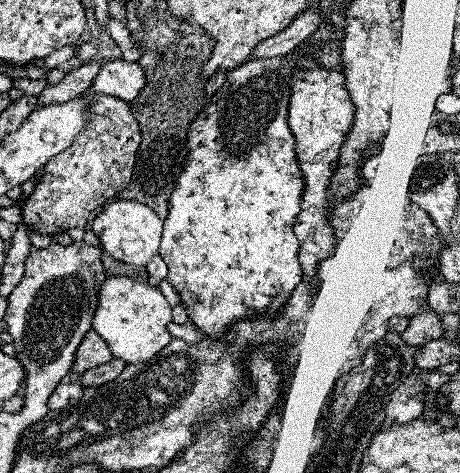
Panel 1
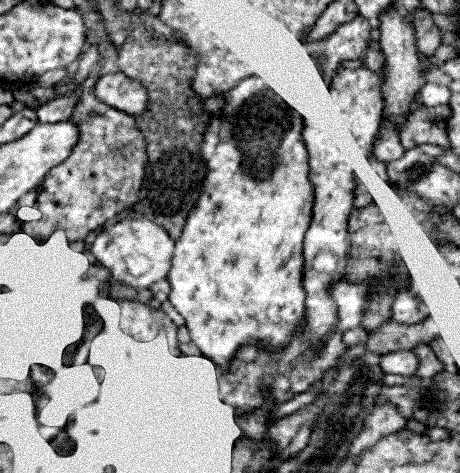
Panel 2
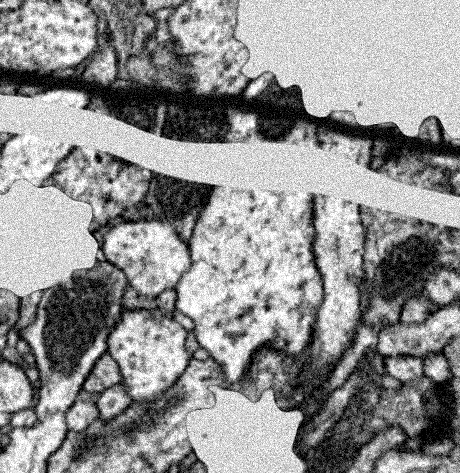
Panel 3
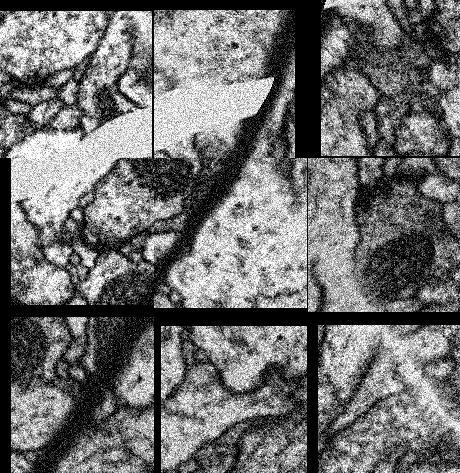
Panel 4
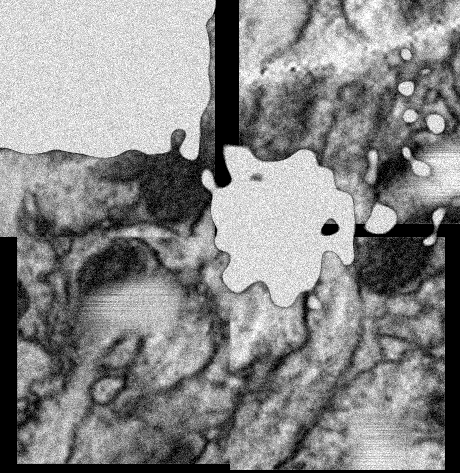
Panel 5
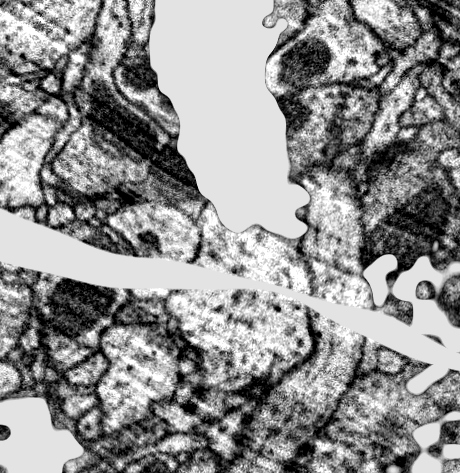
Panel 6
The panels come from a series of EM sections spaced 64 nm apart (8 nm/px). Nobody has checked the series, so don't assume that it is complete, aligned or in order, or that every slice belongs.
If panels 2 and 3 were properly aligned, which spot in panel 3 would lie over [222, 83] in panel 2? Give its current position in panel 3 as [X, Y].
[234, 81]

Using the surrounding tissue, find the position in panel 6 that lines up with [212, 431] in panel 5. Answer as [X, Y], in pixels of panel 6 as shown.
[182, 454]

